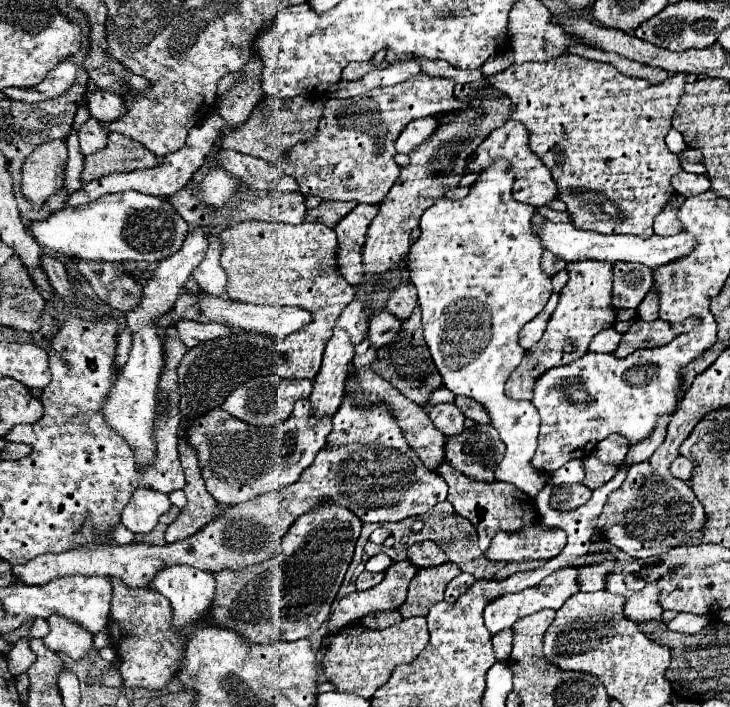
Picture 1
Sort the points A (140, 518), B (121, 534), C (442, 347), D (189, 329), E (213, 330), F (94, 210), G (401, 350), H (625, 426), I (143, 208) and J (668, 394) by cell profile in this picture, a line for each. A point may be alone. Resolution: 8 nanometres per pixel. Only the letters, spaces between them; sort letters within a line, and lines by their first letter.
A
B
C
D E
F I
G
H J

